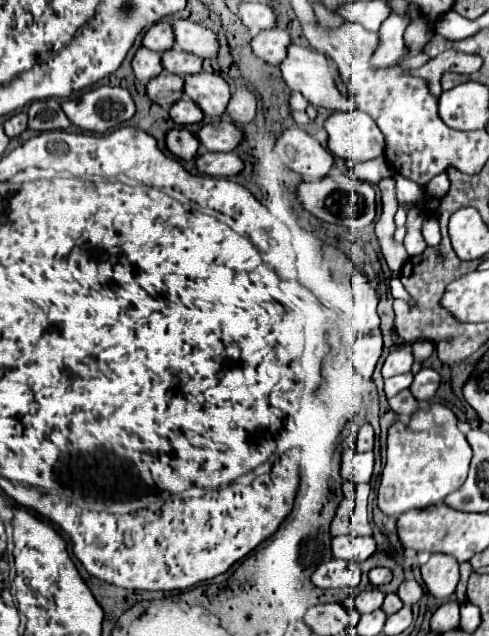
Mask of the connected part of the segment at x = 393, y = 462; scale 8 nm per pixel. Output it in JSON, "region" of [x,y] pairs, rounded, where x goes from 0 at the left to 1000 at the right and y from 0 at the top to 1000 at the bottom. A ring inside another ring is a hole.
{"region":[[[883,634],[879,646],[851,646],[834,668],[810,662],[798,675],[793,675],[793,697],[789,697],[789,731],[781,737],[781,750],[777,750],[777,766],[773,766],[773,797],[785,810],[802,810],[814,813],[838,800],[867,800],[879,794],[900,791],[912,778],[920,778],[924,772],[937,772],[949,763],[949,753],[957,747],[957,731],[965,722],[965,703],[957,700],[949,681],[937,675],[933,668],[933,653],[900,637],[900,634]]]}

